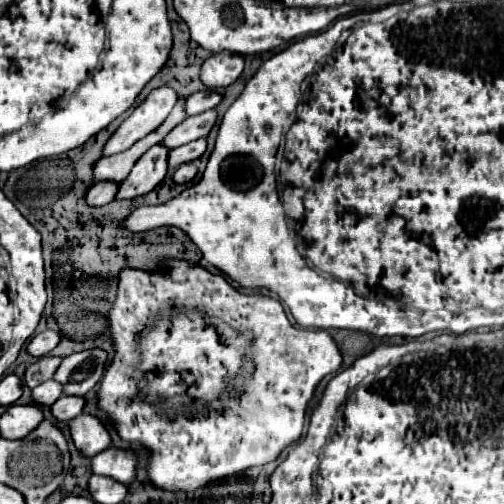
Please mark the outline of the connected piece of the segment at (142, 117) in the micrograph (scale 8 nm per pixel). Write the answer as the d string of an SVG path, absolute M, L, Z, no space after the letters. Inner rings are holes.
M160 86L152 90L146 96L146 100L134 108L134 112L118 126L118 130L106 142L104 156L128 150L134 142L154 132L154 128L158 128L164 122L164 118L172 112L176 100L178 94L170 86Z

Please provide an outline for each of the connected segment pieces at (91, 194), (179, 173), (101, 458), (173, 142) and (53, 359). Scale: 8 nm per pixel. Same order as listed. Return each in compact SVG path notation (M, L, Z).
M98 180L90 190L88 190L88 204L90 206L104 206L116 198L120 182L116 180Z
M182 164L182 166L178 166L178 170L174 172L172 178L176 184L190 184L196 178L196 174L198 174L198 168L194 164Z
M112 446L92 458L92 472L130 484L136 478L136 464L138 464L136 450L130 450L130 448L124 450L124 448Z
M208 110L204 114L196 114L190 116L184 124L178 124L164 140L164 144L168 144L170 148L178 148L186 142L198 140L198 138L206 138L210 134L210 130L214 128L218 120L218 112L216 110Z
M44 356L44 358L36 360L34 364L30 364L28 370L26 370L26 376L24 376L26 386L36 388L38 384L50 380L54 376L54 372L58 370L60 362L62 362L60 356Z

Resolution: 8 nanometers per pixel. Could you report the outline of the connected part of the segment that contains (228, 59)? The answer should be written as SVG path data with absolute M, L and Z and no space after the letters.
M218 52L212 54L204 64L200 78L210 88L220 88L232 84L244 70L244 56L232 52Z

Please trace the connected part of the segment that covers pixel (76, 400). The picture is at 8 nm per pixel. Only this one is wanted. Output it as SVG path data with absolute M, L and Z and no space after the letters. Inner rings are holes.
M60 396L60 400L56 400L56 404L52 404L52 414L56 420L60 422L68 422L72 418L76 418L78 414L82 414L86 404L84 396Z

